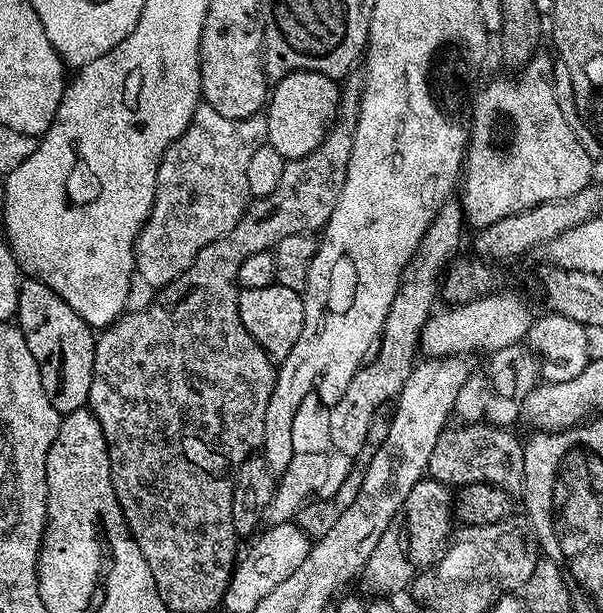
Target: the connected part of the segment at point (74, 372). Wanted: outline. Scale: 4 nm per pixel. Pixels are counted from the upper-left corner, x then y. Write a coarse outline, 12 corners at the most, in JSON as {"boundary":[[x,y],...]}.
{"boundary":[[39,279],[16,326],[52,409],[86,407],[96,335]]}

